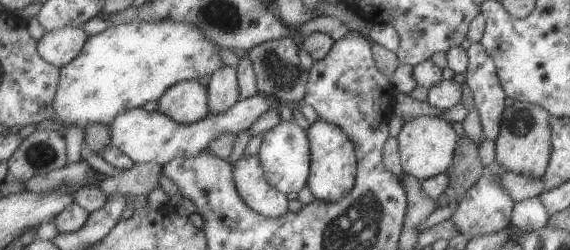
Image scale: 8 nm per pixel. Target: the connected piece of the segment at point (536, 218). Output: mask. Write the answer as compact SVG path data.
M537 197L526 198L514 202L509 225L523 232L529 232L548 225L548 218L545 207L538 201Z

